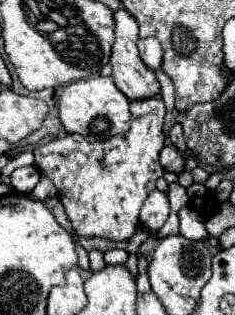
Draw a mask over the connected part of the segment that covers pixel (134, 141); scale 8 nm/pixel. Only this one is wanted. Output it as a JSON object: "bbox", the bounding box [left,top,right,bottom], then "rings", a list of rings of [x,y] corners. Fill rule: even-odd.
{"bbox":[33,94,165,242],"rings":[[[161,94],[133,100],[131,114],[131,128],[103,142],[91,144],[81,134],[67,134],[33,150],[35,166],[55,184],[67,220],[79,236],[99,236],[111,242],[129,240],[139,226],[143,200],[155,190],[155,180],[163,176],[159,152],[165,142],[165,104]]]}

